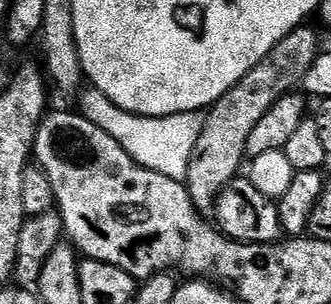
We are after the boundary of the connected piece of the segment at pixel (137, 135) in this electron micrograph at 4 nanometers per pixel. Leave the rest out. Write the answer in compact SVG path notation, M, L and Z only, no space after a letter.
M88 88L85 92L82 113L94 125L102 128L102 132L114 136L114 140L118 140L118 144L122 144L124 151L135 162L142 164L142 168L150 168L162 176L187 179L192 153L204 127L203 113L165 114L163 118L147 118L118 109L106 95L95 88Z

